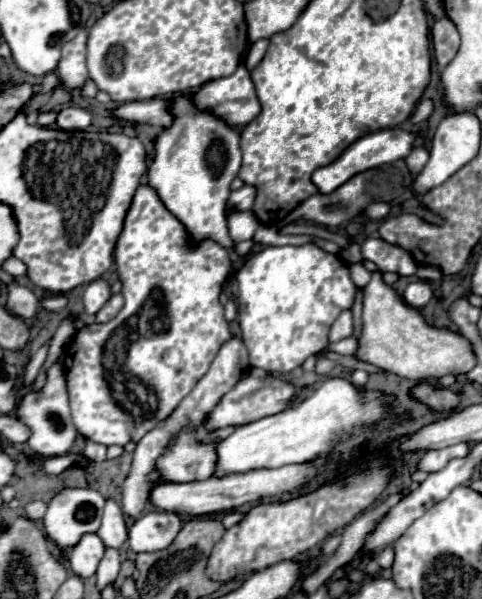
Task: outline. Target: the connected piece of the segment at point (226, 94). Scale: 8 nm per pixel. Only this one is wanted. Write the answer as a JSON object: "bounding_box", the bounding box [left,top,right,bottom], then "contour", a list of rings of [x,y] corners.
{"bounding_box":[194,65,262,127],"contour":[[[244,65],[232,75],[214,79],[200,87],[194,95],[200,109],[208,109],[234,127],[246,127],[262,111],[254,83]]]}

